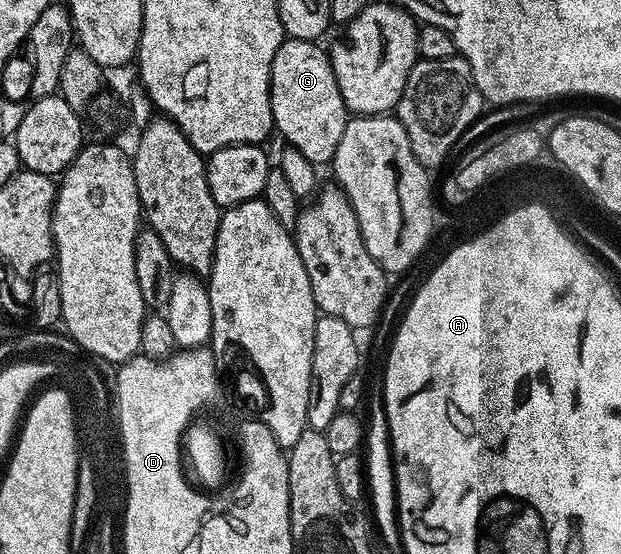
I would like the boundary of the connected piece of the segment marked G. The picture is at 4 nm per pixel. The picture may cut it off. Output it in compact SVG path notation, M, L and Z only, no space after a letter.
M286 39L282 41L279 51L275 55L273 60L273 66L271 67L271 75L269 76L269 106L273 112L273 123L276 132L282 133L286 138L284 139L288 144L294 145L309 162L319 165L319 163L325 161L325 163L332 162L333 157L336 155L336 149L339 147L339 141L343 138L343 131L345 123L347 120L347 106L344 99L341 97L341 92L339 91L339 83L335 79L335 71L333 70L333 62L331 60L330 54L325 53L319 47L320 44L316 40L314 41L301 41Z

